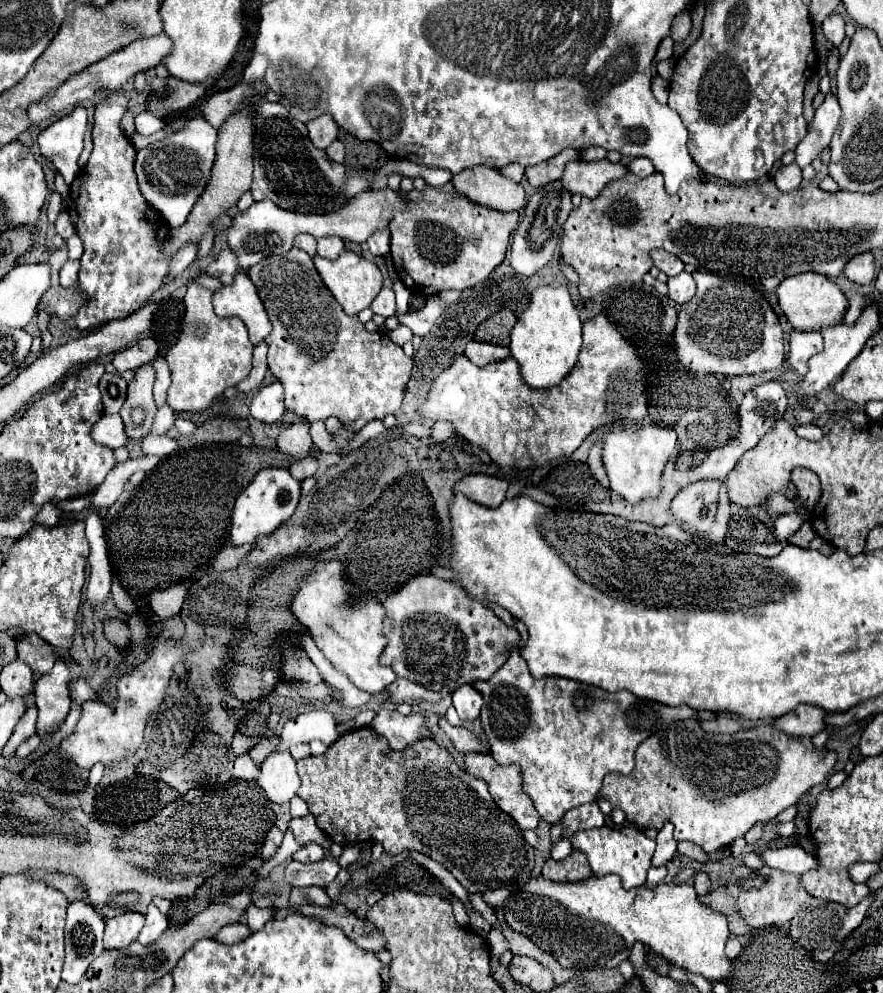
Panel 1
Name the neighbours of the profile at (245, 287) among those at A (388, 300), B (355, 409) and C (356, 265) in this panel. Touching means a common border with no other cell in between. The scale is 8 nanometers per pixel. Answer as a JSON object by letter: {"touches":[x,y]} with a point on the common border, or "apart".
{"A":"apart","B":{"touches":[262,304]},"C":"apart"}

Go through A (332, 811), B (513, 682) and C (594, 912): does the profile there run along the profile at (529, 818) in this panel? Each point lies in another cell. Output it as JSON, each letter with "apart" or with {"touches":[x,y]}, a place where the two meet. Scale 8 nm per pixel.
{"A":{"touches":[493,798]},"B":{"touches":[521,782]},"C":"apart"}

